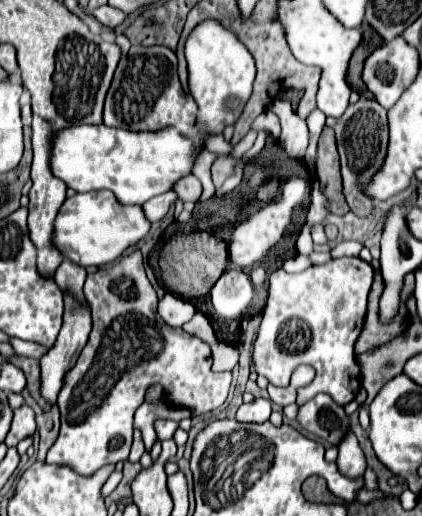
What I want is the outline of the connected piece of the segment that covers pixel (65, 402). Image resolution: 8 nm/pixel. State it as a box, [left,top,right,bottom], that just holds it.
[47,250,231,476]

